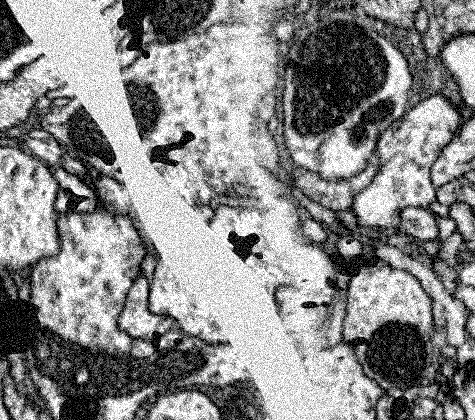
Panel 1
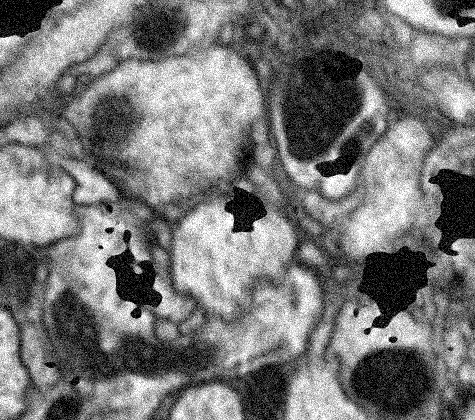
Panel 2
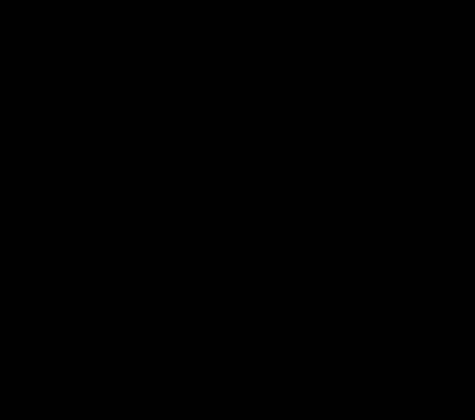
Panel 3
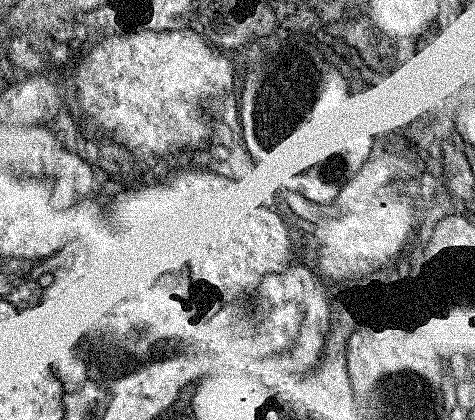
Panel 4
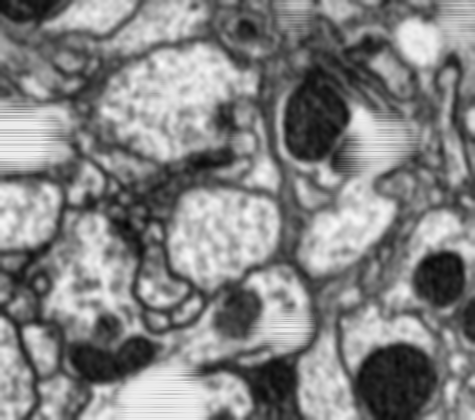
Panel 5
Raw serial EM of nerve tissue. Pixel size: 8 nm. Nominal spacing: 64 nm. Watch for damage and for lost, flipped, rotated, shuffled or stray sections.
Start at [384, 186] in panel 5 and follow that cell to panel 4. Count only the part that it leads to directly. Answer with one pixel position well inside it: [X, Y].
[422, 190]

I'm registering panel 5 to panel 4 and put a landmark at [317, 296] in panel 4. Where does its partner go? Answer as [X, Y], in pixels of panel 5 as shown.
[303, 289]

